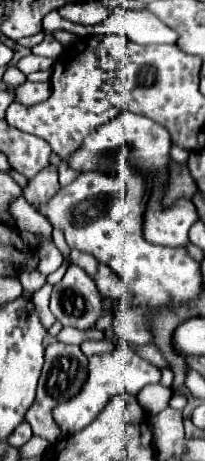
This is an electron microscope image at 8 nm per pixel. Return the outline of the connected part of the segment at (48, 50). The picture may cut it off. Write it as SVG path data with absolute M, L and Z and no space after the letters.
M46 36L38 46L32 48L32 52L34 52L36 56L46 56L46 58L52 58L52 60L56 60L62 50L64 50L62 44L56 42L52 36Z

